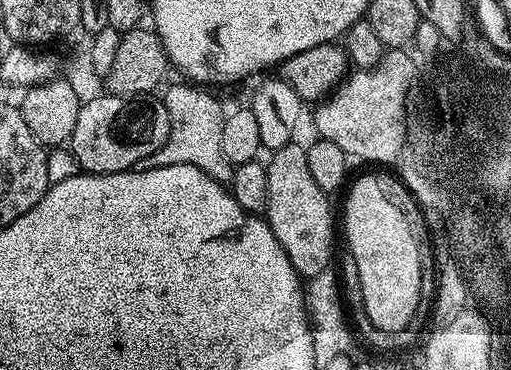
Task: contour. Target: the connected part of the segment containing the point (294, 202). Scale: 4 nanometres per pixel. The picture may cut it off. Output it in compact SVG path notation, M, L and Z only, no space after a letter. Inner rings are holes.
M297 142L284 144L270 156L273 157L267 160L267 206L263 213L264 219L268 220L275 238L279 238L279 246L283 246L297 275L302 278L314 276L319 274L319 270L330 267L329 259L333 256L333 208L329 205L330 197L319 190L315 178L311 178L307 154L302 145L297 145Z

